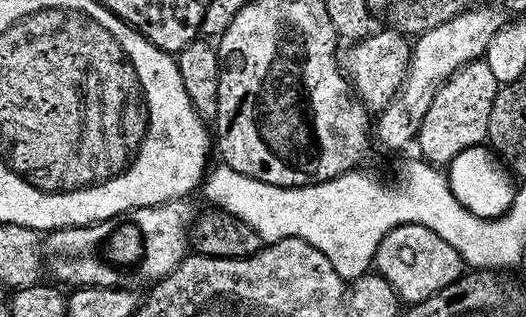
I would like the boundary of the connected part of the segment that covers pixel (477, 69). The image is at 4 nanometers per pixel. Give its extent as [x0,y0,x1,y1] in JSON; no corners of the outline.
[418,59,501,166]

